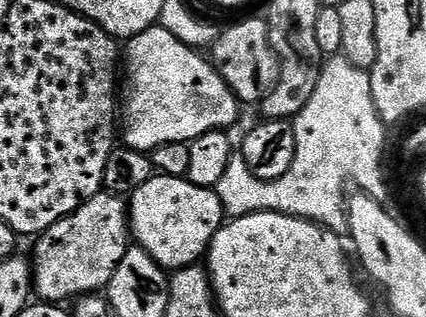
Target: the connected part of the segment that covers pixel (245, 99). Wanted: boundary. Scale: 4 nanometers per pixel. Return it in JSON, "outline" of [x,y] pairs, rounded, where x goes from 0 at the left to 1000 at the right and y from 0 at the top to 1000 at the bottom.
{"outline":[[[615,50],[589,54],[582,66],[561,66],[535,91],[526,88],[502,142],[493,145],[491,180],[519,249],[573,334],[615,325],[636,297],[655,246],[655,189],[631,136],[627,69]]]}

